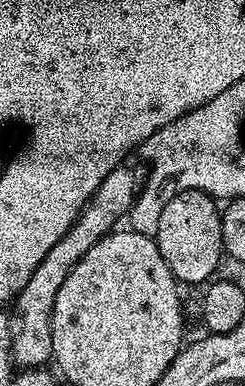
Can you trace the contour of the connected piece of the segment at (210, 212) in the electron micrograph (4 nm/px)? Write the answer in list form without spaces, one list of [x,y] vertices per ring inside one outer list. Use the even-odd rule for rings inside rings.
[[[192,188],[169,198],[165,210],[161,210],[161,218],[157,222],[153,239],[161,250],[161,258],[165,258],[169,270],[180,285],[203,286],[218,273],[215,271],[218,270],[219,263],[225,260],[221,238],[222,221],[221,208],[216,197]]]

